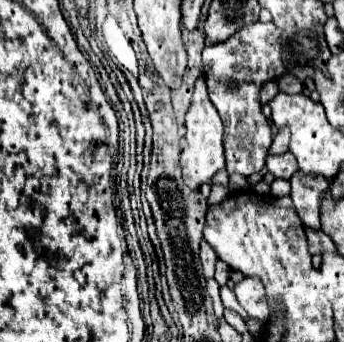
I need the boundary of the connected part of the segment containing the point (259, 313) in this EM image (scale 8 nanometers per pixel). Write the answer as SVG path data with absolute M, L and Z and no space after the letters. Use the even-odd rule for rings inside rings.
M244 277L234 287L234 293L236 293L240 305L246 309L246 313L252 319L258 319L258 321L268 319L270 309L268 309L268 303L266 303L266 291L264 291L262 281L258 277ZM262 299L264 299L264 303L262 303Z

